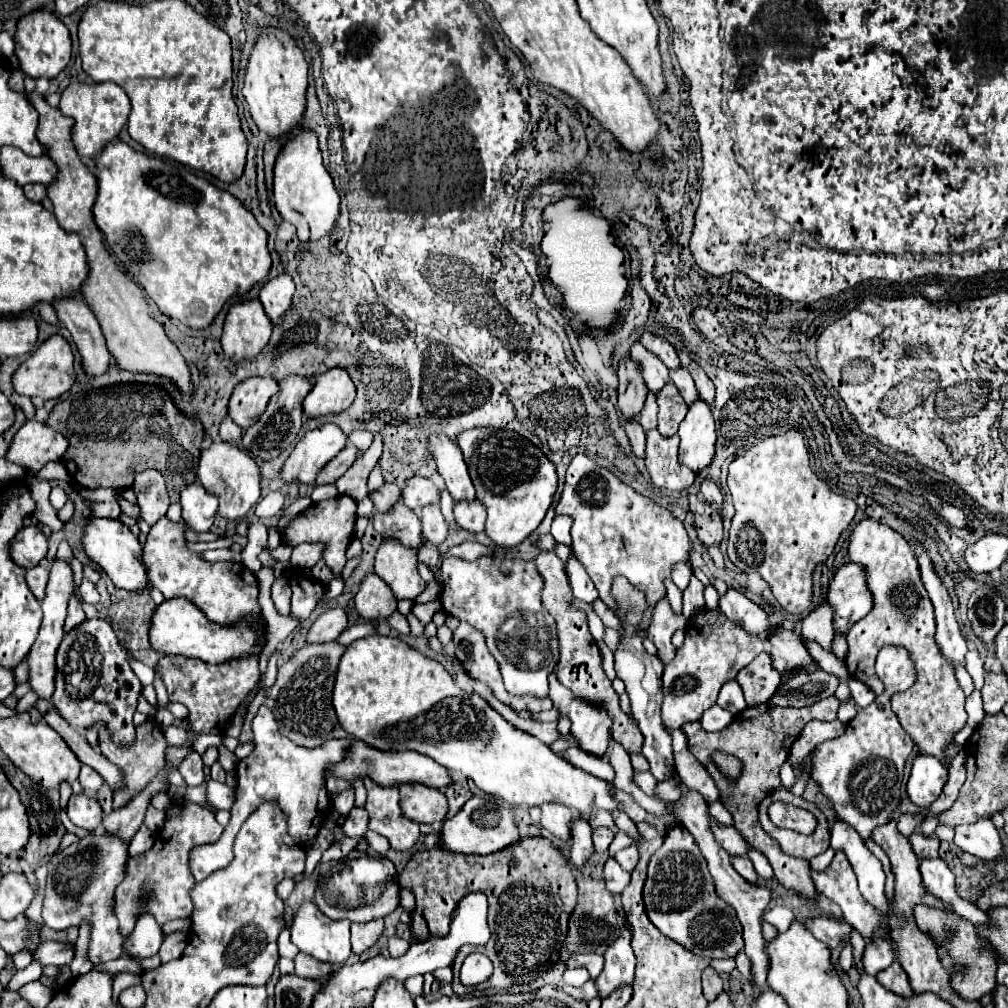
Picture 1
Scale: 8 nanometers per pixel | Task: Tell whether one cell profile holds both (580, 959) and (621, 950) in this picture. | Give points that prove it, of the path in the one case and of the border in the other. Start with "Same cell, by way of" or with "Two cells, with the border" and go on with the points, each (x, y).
Two cells, with the border (594, 979), (597, 978), (597, 976), (599, 976), (599, 974), (603, 971), (604, 955)

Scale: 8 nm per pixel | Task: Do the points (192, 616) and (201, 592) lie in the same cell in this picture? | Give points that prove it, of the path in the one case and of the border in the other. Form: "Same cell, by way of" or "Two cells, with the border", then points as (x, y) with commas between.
Two cells, with the border (166, 599), (186, 598), (189, 602), (195, 603), (195, 606), (212, 623), (219, 624), (219, 626), (236, 626), (242, 623), (244, 619), (250, 618)

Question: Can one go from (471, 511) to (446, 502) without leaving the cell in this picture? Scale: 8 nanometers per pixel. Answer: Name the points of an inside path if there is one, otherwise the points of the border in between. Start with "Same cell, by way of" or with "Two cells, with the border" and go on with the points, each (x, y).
Two cells, with the border (456, 503), (453, 512), (455, 513), (455, 518), (458, 525)

